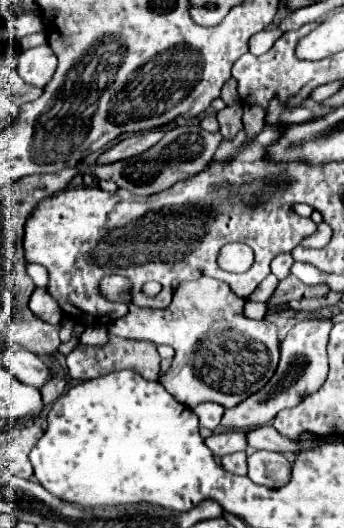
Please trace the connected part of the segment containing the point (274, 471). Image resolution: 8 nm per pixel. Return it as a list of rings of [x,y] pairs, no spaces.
[[[256,451],[248,457],[248,477],[264,487],[282,487],[290,481],[290,463],[282,453]]]

